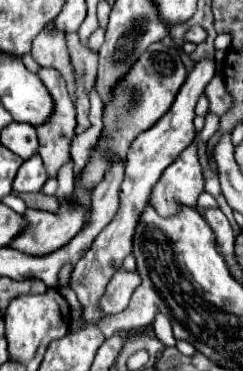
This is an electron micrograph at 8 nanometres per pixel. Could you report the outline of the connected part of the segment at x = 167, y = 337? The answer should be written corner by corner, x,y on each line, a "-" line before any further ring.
162,313
156,315
153,329
157,338
164,344
165,347
175,346
177,340
174,337
170,319

